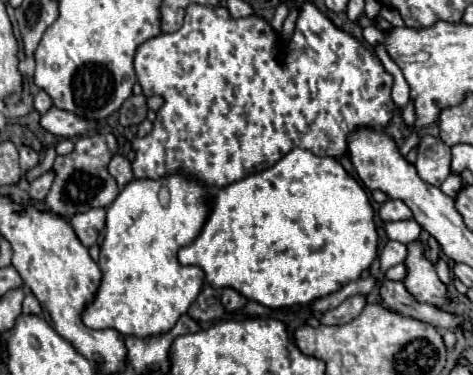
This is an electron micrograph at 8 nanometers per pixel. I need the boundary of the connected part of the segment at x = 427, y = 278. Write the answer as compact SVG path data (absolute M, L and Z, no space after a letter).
M413 240L407 244L407 258L403 260L407 274L405 274L405 288L417 302L441 306L447 298L447 286L437 278L433 264L425 258L425 244L421 240Z

